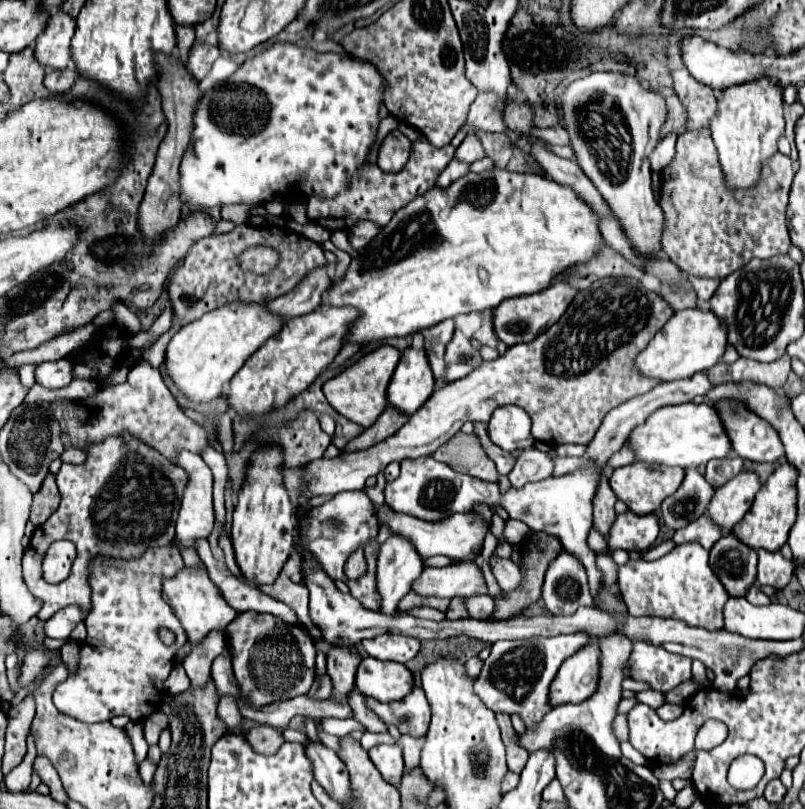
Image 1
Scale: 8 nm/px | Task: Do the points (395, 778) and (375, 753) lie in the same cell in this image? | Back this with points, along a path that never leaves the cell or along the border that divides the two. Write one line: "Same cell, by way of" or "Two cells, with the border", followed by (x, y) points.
Same cell, by way of (386, 766)

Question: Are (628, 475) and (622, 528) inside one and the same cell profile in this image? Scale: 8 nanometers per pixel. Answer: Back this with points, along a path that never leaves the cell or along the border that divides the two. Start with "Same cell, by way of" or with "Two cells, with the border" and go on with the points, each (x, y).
Two cells, with the border (627, 509), (631, 510), (631, 512), (634, 512), (635, 514), (638, 514), (639, 516), (649, 515), (652, 513), (659, 514)

